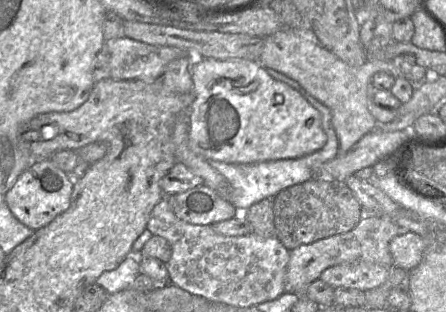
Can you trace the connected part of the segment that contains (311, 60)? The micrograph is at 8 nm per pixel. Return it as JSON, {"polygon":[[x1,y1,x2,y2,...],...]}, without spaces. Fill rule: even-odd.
{"polygon":[[284,27,264,37,259,62,265,68,274,69,297,81,310,95,330,109,332,126,339,141,339,154,346,153,365,134,378,127,376,119,368,109,372,76,382,71,399,78,399,70,391,62,367,60,361,66,350,66,322,46,312,36,312,30,309,35,290,27]]}

